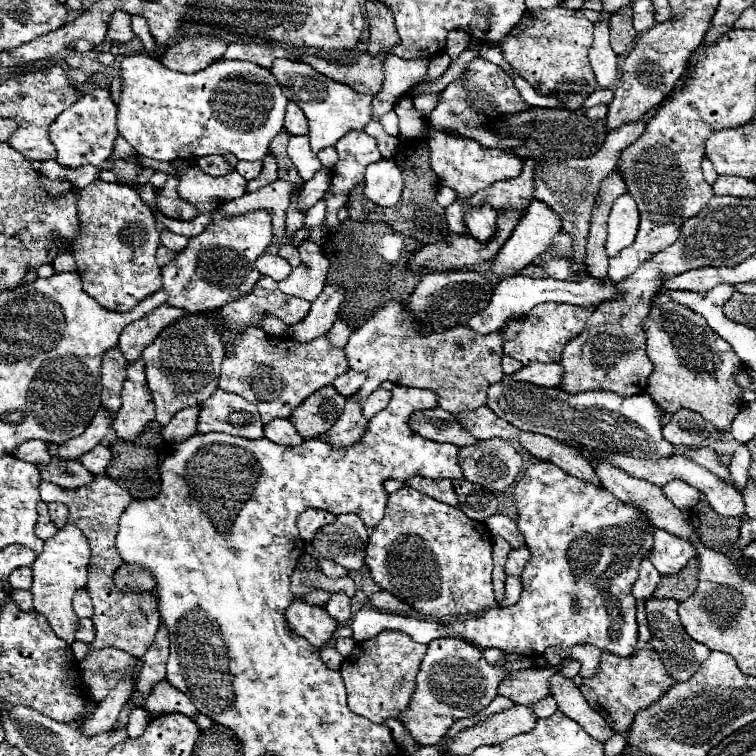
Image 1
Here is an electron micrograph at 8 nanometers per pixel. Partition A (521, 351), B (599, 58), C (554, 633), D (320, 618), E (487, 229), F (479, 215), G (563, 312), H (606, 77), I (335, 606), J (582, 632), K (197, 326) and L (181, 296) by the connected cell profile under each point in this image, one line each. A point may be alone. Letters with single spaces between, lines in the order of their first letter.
A G
B H
C J
D
E F
I
K
L

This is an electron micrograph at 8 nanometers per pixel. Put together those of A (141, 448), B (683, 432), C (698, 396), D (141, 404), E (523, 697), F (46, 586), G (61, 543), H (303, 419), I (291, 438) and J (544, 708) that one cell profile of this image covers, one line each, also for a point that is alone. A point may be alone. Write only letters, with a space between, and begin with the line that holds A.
A
B
C
D
E
F G
H
I
J

